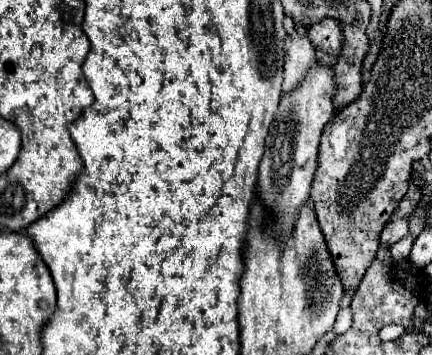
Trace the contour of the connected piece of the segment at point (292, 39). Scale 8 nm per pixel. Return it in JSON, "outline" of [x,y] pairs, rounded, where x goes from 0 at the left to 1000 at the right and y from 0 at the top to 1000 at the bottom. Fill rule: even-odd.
{"outline":[[[681,87],[662,93],[657,121],[657,256],[681,251],[731,172],[731,144],[708,99]]]}

